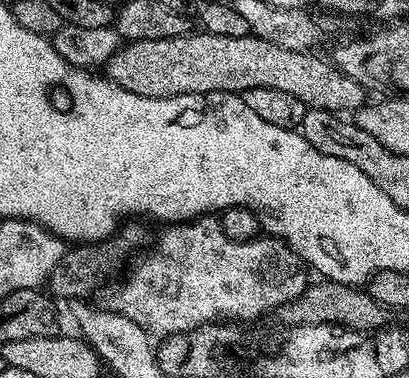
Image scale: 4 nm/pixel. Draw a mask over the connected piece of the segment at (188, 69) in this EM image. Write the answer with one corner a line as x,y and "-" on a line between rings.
192,31
180,37
169,39
141,39
128,41
111,56
105,66
106,76
129,91
146,97
172,97
186,93
234,93
241,95
249,91
249,87
274,87
276,91
289,91
296,99
301,99
308,109
324,109
340,115
350,114
368,104
369,93
357,79
345,75
338,65
318,57
318,52
289,51
285,47
277,47
277,43
269,43
257,36
229,39
225,35
213,35
202,31

